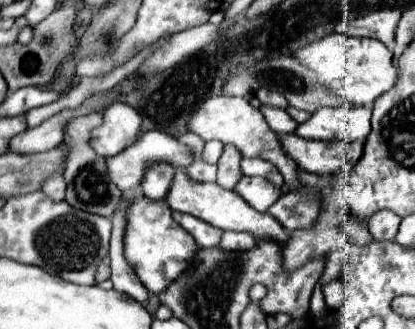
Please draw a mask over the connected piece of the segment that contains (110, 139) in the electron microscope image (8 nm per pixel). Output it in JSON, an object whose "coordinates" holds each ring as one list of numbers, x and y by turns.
{"coordinates":[[111,103,103,111,103,125,93,129,91,147,103,155,113,157,121,153,141,135,141,115,125,103]]}

